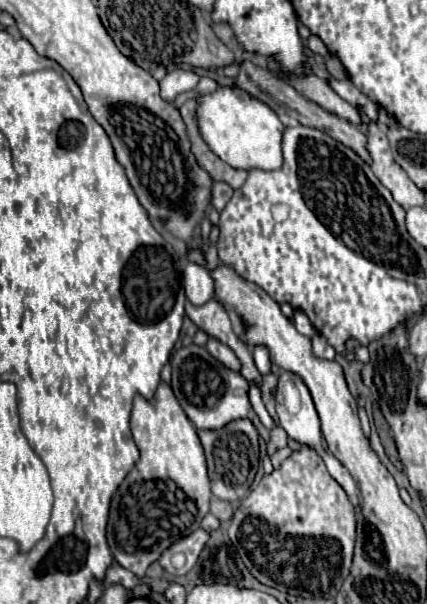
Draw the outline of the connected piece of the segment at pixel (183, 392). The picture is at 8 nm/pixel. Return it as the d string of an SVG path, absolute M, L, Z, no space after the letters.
M193 343L189 347L177 349L171 357L171 367L173 367L173 379L171 379L173 393L197 429L205 431L221 429L225 423L233 419L247 417L251 409L247 397L249 383L243 379L243 375L223 367L213 355L209 355L205 347Z

